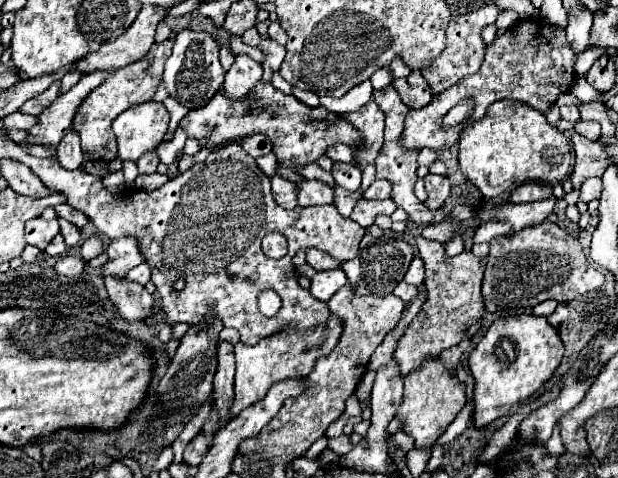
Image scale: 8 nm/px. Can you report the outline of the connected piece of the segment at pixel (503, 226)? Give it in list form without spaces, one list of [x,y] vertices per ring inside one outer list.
[[[490,219],[486,223],[480,225],[480,229],[476,231],[474,235],[474,243],[484,243],[484,241],[490,241],[492,237],[496,235],[512,235],[514,229],[510,223],[506,221],[498,221],[498,219]]]

